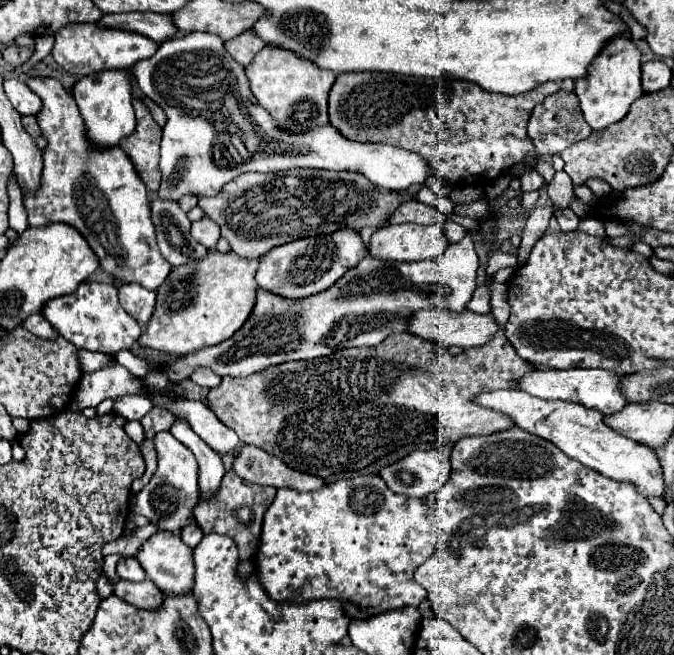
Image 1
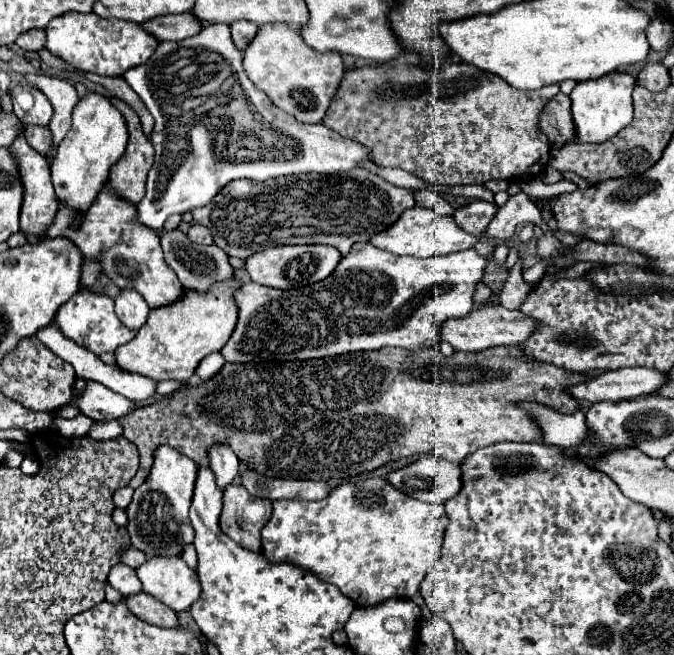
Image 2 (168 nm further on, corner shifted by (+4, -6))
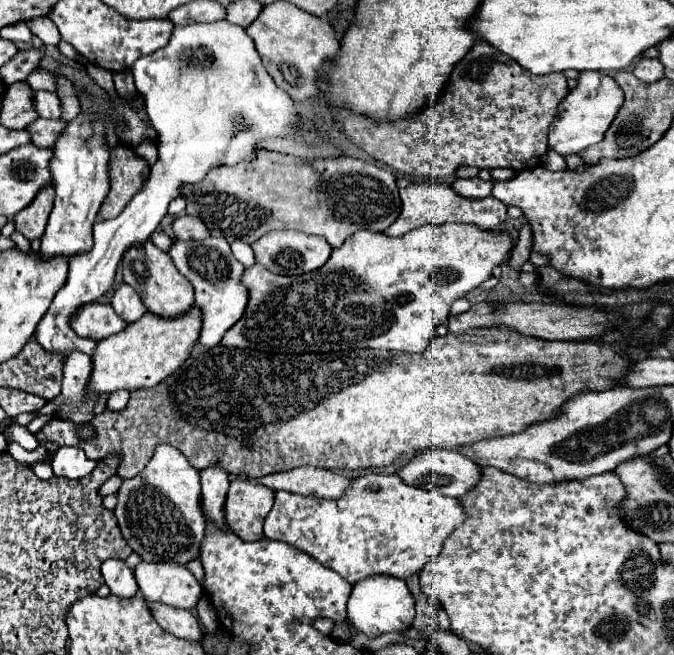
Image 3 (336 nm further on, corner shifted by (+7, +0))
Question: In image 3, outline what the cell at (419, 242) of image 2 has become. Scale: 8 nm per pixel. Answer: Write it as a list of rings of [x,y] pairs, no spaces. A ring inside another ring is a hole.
[[[423,181],[423,183],[411,183],[409,187],[401,189],[401,201],[403,209],[397,217],[397,221],[387,227],[387,235],[399,237],[407,231],[413,231],[415,227],[423,225],[441,225],[441,223],[475,223],[483,229],[499,229],[501,223],[507,219],[507,205],[499,203],[493,195],[485,199],[467,199],[457,195],[451,185],[443,181]]]

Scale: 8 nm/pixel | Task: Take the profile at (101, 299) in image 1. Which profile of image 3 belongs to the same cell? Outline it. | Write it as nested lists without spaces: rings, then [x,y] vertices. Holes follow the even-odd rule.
[[[89,303],[79,315],[75,315],[75,333],[81,337],[91,337],[95,341],[107,339],[127,327],[127,323],[105,303]]]

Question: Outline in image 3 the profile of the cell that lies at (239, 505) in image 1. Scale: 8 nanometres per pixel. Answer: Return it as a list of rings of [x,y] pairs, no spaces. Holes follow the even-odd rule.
[[[247,479],[231,481],[225,501],[225,519],[231,531],[243,541],[263,539],[263,519],[273,507],[273,495],[265,485]]]

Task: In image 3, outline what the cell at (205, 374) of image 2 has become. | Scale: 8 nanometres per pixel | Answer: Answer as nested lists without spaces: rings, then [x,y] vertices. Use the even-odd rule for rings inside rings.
[[[207,237],[203,241],[175,241],[169,251],[175,267],[195,287],[195,305],[201,309],[201,335],[205,347],[221,343],[223,333],[233,327],[249,301],[249,291],[241,285],[243,265],[231,255],[229,243],[223,237]]]

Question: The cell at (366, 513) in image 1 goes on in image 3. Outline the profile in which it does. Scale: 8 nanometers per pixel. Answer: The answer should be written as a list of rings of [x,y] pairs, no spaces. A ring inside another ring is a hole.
[[[367,473],[353,479],[351,491],[337,501],[277,491],[263,531],[267,539],[285,541],[301,549],[355,585],[377,573],[399,579],[419,573],[423,565],[441,551],[443,541],[463,521],[463,515],[465,511],[455,497],[411,487],[403,483],[399,475]]]

